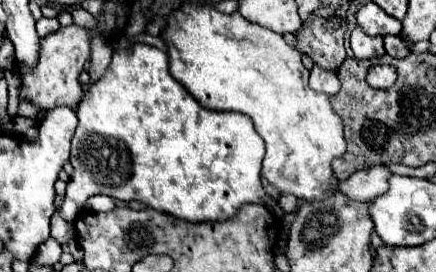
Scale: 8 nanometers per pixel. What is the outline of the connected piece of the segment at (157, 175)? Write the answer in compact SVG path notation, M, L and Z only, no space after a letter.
M134 43L128 49L116 49L106 73L82 97L76 113L80 123L72 139L70 161L74 175L68 181L66 197L58 211L68 223L74 223L86 199L98 193L122 201L134 199L190 223L228 221L248 203L262 203L279 218L285 215L277 201L270 199L262 189L260 167L264 141L256 133L252 119L242 113L204 109L170 75L166 51L144 43Z

